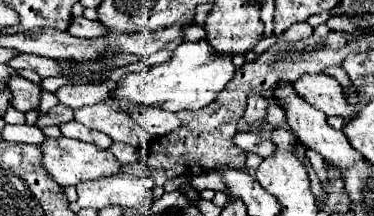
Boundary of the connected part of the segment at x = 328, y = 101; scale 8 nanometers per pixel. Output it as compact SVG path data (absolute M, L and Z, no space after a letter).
M304 74L300 80L296 80L294 90L298 96L302 96L306 102L310 102L314 108L322 110L326 116L352 116L356 110L352 104L346 102L342 86L328 74Z

